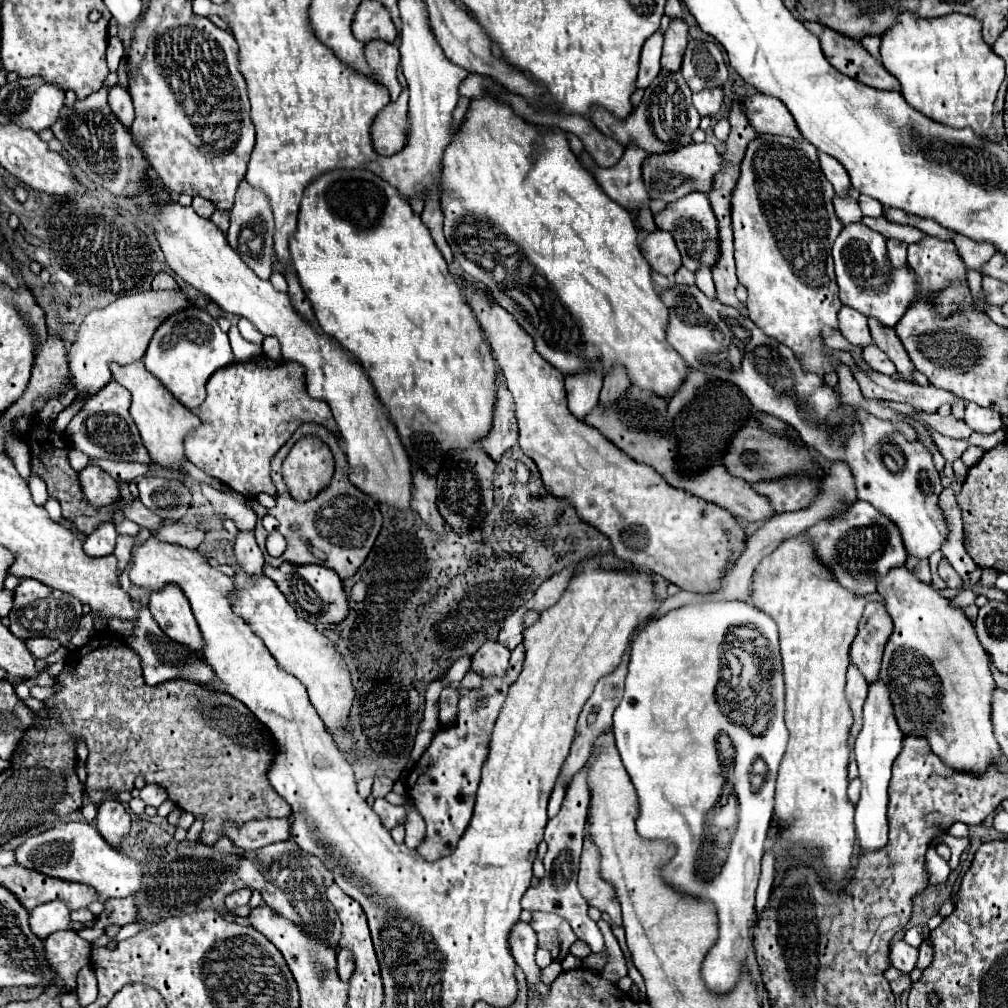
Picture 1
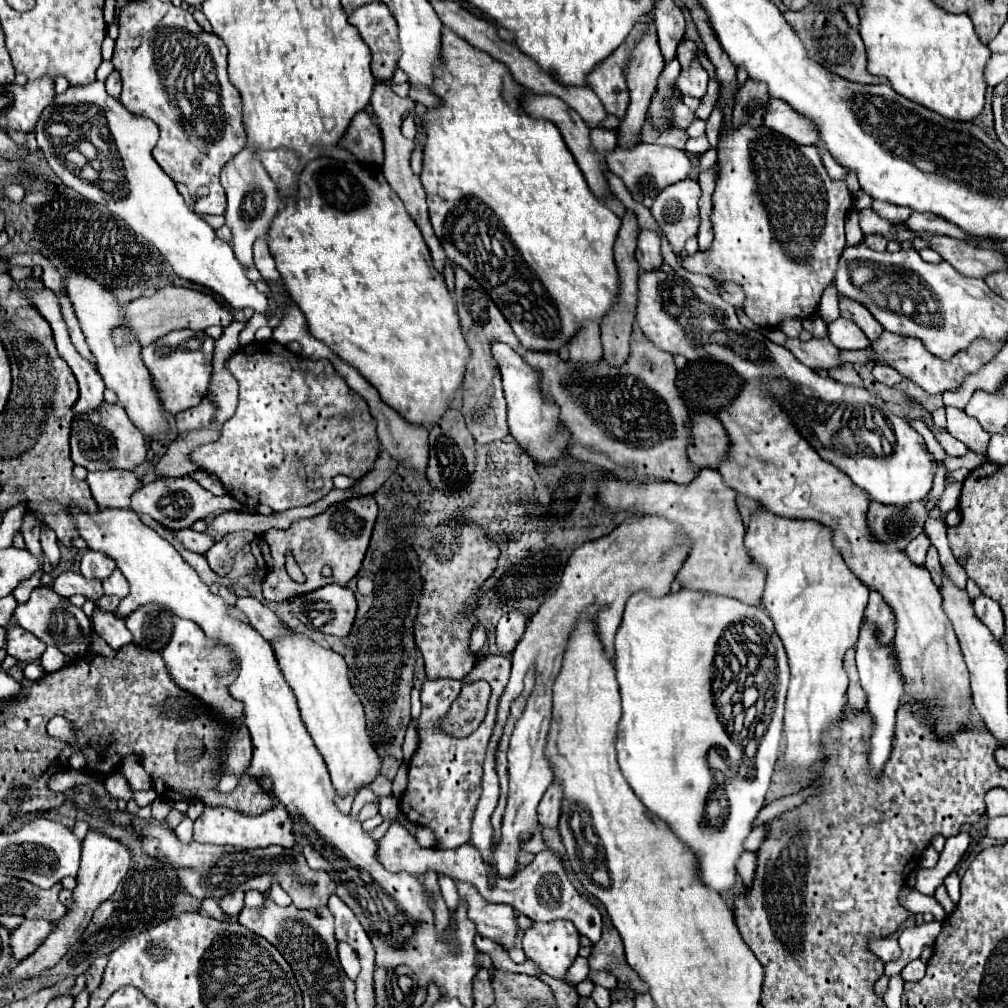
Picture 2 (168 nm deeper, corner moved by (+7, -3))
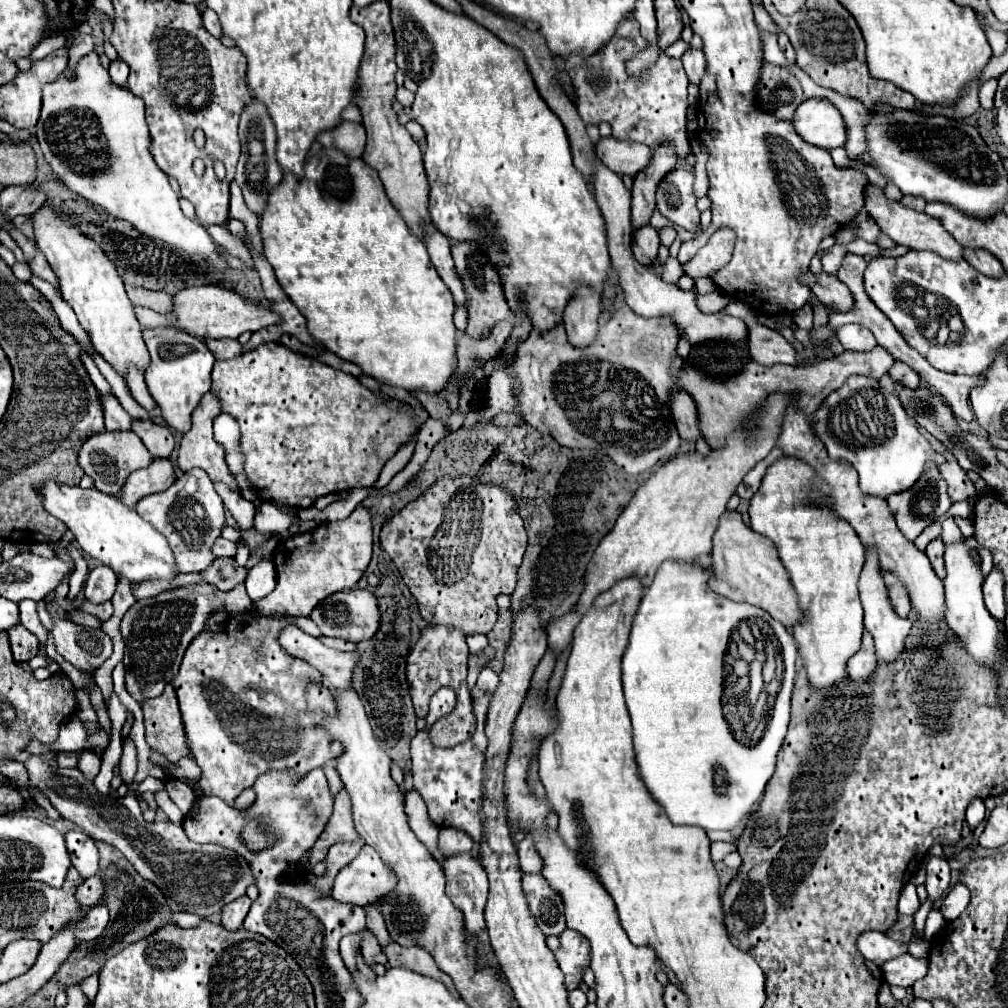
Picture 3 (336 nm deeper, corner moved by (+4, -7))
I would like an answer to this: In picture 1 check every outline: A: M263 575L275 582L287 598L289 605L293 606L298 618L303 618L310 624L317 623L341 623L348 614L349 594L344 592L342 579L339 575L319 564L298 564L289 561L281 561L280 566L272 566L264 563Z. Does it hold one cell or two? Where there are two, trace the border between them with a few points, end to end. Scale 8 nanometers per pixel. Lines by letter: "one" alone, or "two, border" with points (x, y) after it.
A: one

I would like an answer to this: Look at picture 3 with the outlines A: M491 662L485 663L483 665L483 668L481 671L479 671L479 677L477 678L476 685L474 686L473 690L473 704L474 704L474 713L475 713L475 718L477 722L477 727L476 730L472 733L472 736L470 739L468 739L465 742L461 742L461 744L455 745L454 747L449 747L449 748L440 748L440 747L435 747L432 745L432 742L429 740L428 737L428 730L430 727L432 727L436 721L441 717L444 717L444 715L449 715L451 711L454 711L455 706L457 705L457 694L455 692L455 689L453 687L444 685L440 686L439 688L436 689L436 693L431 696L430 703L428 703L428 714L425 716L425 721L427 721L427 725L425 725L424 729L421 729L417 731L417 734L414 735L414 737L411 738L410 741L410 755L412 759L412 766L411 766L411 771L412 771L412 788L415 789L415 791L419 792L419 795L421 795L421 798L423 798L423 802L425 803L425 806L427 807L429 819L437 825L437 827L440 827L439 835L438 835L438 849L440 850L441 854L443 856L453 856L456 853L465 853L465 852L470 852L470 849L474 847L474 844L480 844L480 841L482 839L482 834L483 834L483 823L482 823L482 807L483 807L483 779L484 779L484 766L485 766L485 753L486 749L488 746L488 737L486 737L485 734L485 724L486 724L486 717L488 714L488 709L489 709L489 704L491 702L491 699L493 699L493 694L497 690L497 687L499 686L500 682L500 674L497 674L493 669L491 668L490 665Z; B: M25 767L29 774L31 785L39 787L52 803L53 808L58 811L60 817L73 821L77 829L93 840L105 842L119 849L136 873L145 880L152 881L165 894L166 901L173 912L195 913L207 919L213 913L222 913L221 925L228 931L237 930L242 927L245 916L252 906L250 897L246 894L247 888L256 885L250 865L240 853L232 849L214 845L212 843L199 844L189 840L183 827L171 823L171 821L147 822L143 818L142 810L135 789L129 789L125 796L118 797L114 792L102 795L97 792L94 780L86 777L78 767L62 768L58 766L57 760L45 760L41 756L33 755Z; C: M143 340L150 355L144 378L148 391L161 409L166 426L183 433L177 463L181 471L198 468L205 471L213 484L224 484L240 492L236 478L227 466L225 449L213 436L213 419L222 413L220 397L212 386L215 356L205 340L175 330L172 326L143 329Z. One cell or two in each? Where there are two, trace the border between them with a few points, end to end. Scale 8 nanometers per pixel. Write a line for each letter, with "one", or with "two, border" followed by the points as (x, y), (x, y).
A: two, border (440, 828), (452, 827), (463, 830), (474, 843)
B: two, border (245, 894), (238, 896), (219, 911)
C: two, border (213, 389), (210, 389), (192, 410), (191, 424), (184, 434)

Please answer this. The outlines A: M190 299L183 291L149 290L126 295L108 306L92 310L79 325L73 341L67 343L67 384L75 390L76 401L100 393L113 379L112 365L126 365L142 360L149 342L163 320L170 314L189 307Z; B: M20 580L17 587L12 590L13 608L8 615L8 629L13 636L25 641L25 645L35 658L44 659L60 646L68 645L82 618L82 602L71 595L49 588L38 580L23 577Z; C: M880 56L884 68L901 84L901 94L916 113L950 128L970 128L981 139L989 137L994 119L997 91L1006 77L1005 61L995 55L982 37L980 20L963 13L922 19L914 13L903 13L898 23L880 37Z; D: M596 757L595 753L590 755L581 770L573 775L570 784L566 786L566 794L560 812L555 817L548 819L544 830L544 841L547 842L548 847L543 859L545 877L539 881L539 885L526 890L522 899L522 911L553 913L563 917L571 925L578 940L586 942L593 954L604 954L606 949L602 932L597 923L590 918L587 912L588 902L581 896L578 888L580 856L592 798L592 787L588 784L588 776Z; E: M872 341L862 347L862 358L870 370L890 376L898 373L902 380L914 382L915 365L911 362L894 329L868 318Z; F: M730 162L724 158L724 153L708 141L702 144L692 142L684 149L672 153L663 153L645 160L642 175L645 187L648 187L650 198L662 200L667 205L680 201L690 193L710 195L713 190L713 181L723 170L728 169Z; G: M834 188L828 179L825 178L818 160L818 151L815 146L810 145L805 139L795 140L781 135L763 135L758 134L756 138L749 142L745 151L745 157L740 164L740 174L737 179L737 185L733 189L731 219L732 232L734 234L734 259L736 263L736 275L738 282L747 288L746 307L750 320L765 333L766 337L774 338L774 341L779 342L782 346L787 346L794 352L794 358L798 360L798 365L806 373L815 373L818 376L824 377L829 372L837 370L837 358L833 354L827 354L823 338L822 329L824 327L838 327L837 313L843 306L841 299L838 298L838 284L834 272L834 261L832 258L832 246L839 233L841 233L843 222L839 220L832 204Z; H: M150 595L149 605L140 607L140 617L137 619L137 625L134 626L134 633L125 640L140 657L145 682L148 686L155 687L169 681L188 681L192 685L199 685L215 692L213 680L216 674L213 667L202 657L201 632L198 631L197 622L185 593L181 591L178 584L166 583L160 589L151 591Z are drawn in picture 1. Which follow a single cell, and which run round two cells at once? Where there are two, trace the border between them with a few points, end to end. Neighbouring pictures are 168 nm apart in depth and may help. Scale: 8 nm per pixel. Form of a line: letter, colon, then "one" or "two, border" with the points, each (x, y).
A: one
B: two, border (25, 641), (30, 637), (43, 636), (54, 638), (62, 645)
C: one
D: one
E: two, border (872, 340), (892, 361), (896, 372)
F: one
G: one
H: two, border (148, 606), (154, 621), (174, 641), (183, 642), (187, 646), (191, 646), (201, 655)

